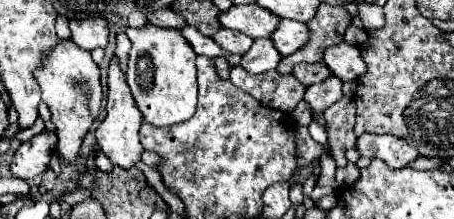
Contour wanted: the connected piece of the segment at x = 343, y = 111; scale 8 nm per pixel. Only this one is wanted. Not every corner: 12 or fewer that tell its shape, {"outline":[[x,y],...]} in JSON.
{"outline":[[348,99],[324,113],[330,155],[338,167],[356,144],[356,107]]}

